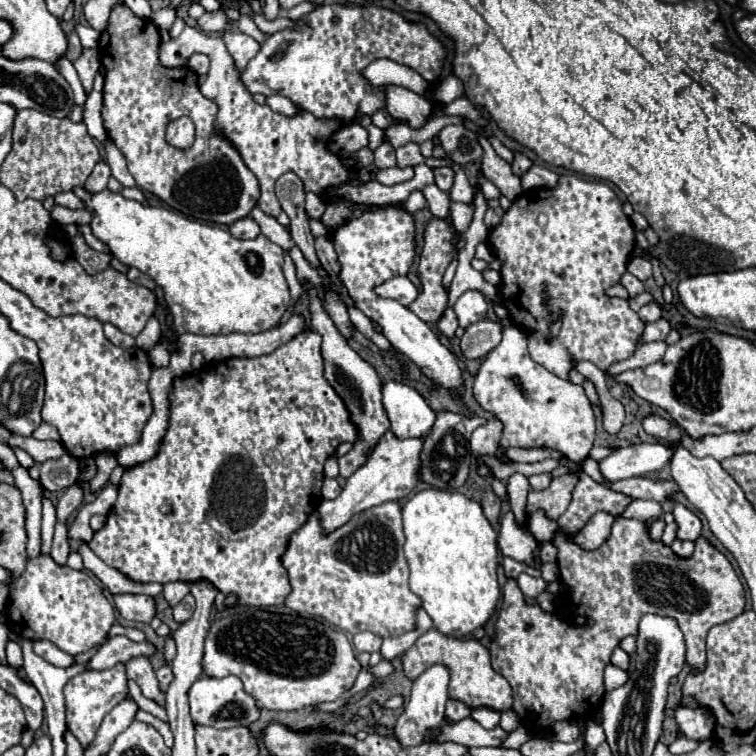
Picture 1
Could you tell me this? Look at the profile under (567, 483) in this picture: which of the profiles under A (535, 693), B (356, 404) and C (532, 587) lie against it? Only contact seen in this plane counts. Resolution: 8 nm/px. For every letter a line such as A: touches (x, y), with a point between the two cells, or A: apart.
A: touches (572, 493)
B: apart
C: apart

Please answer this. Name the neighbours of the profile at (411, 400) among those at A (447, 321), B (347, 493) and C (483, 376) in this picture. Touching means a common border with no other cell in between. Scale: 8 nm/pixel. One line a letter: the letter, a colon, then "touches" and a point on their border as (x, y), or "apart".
A: apart
B: touches (405, 437)
C: apart

